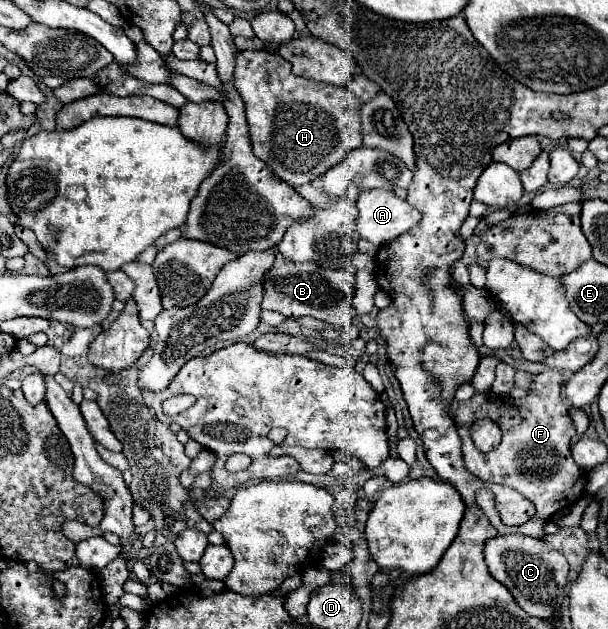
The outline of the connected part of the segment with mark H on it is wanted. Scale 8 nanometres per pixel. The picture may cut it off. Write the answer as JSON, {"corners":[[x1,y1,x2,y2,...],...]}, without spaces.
{"corners":[[239,51,235,67,235,87,247,109,247,123,251,133,253,151,275,177,299,187,321,177,327,169,335,167,351,149,363,147,361,141,361,103,351,95,347,87,333,87,317,83,305,77,297,77,291,71,291,63,275,51]]}

